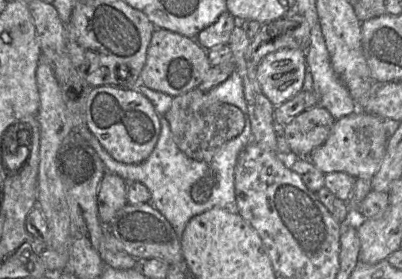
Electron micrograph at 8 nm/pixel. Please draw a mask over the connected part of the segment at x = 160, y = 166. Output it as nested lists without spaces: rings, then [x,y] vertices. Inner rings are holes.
[[[234,71],[225,81],[206,92],[211,100],[228,103],[238,107],[244,117],[245,125],[242,132],[224,143],[213,155],[210,161],[197,161],[186,156],[175,144],[169,123],[164,116],[159,115],[160,133],[157,143],[144,161],[137,164],[126,164],[116,161],[91,133],[87,125],[83,125],[82,137],[86,138],[95,148],[102,160],[106,172],[114,173],[126,182],[139,181],[151,194],[151,204],[171,224],[176,234],[181,238],[188,221],[213,207],[220,207],[230,213],[238,213],[235,189],[234,168],[240,151],[252,141],[251,124],[244,98],[243,84],[240,76]]]

